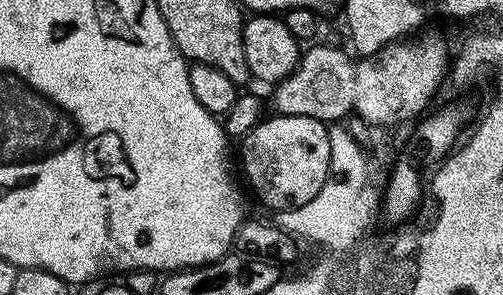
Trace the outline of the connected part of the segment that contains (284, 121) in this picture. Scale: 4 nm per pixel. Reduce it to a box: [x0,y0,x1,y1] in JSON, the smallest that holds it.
[240,116,336,213]

